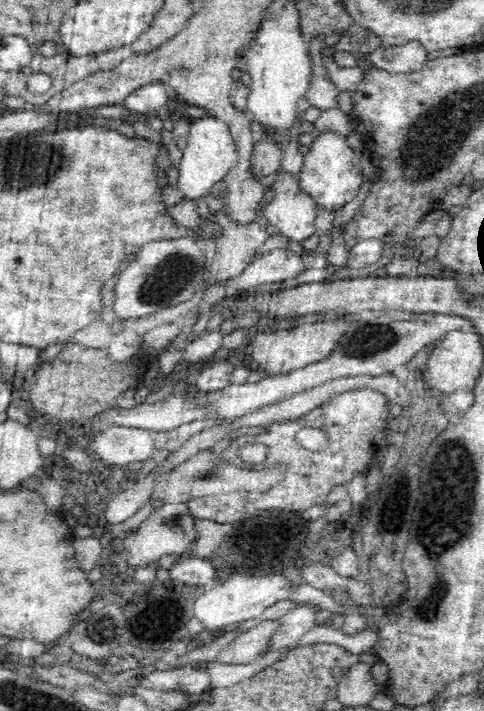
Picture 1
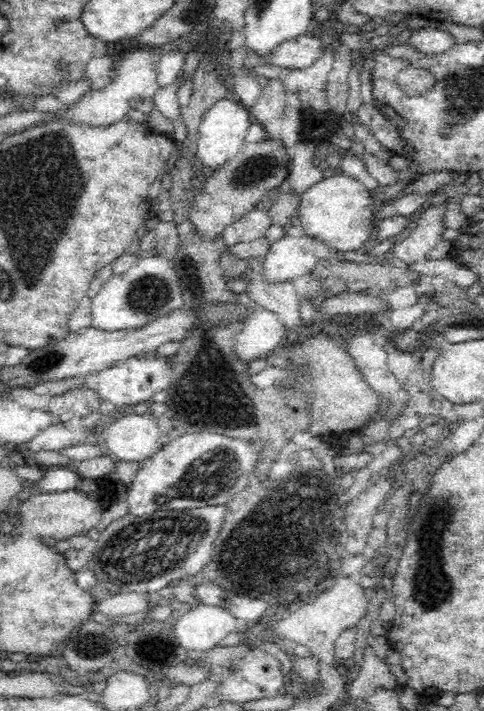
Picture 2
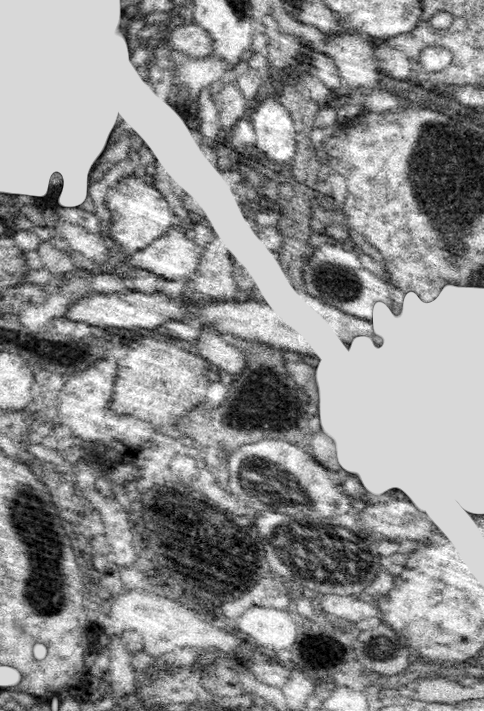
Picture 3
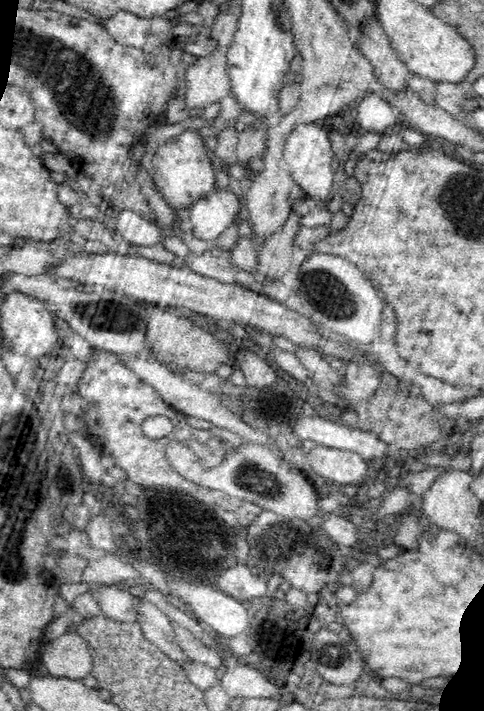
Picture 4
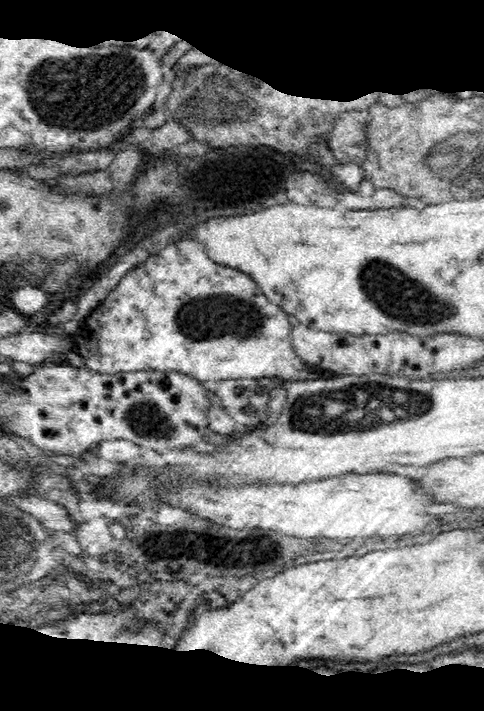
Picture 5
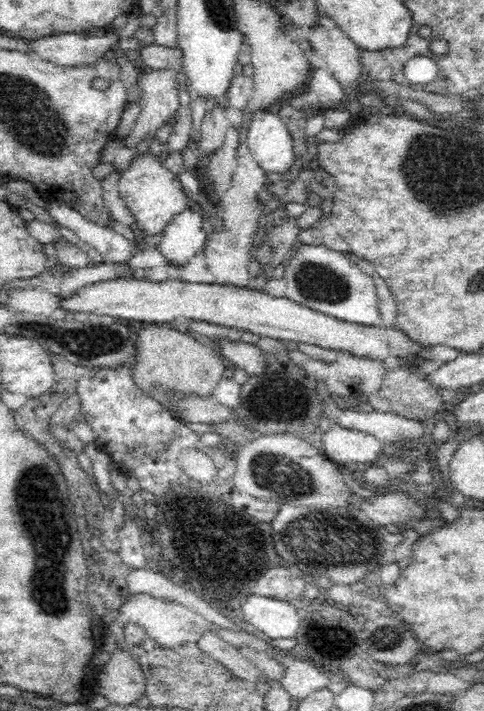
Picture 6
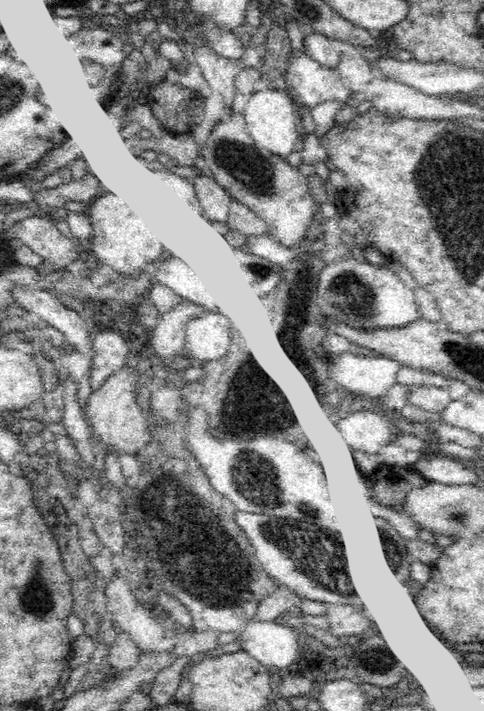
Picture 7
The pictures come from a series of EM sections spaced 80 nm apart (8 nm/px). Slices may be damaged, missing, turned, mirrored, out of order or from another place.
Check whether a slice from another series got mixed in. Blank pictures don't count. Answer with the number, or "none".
5

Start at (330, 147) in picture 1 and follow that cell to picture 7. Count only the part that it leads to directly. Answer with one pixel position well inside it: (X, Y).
(126, 232)

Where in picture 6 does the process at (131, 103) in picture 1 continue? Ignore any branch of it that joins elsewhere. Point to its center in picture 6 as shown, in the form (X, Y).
(329, 92)

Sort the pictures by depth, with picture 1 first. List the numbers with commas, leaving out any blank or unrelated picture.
1, 4, 6, 3, 2, 7

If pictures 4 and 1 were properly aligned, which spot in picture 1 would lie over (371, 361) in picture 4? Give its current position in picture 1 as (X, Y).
(113, 338)

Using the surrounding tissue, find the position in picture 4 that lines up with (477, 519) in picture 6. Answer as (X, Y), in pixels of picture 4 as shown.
(445, 558)

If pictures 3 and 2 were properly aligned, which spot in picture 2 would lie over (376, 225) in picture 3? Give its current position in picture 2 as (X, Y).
(113, 230)

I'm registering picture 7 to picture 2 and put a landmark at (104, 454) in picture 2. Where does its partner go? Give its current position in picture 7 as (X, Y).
(393, 445)

